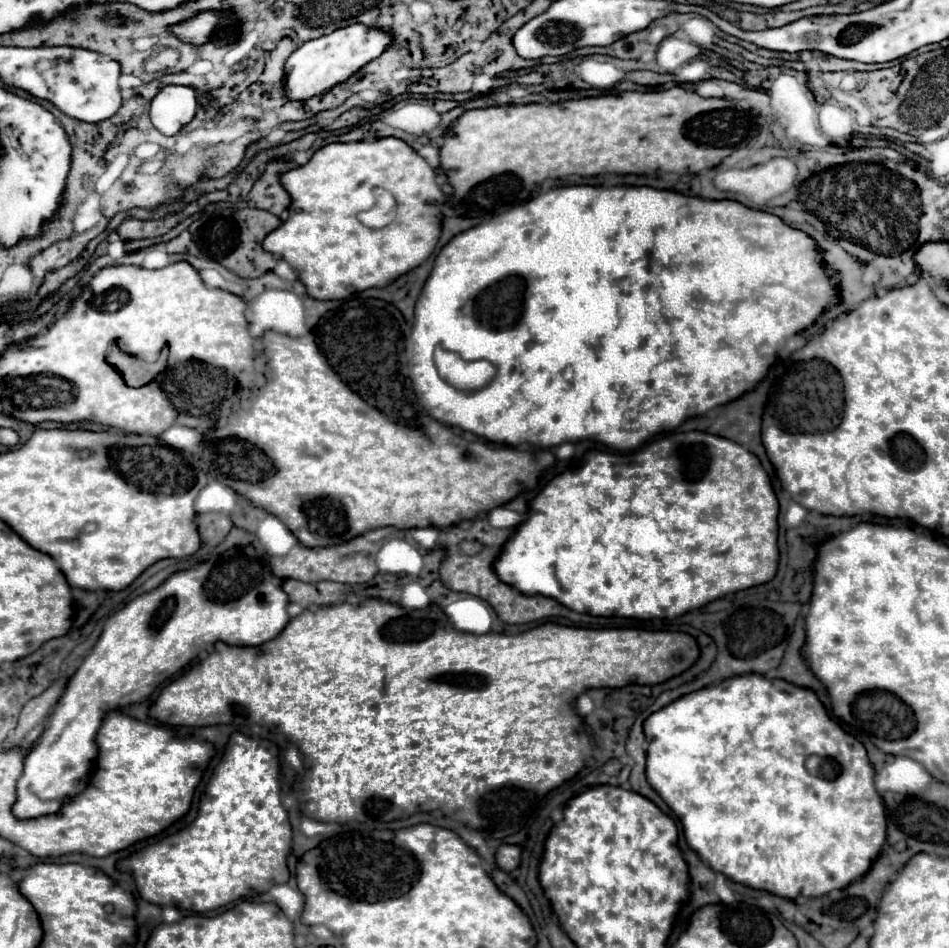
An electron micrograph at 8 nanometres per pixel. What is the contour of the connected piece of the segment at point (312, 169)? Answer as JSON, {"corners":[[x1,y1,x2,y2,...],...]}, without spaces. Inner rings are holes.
{"corners":[[397,137,359,143,329,143,317,149,307,165,279,175,283,189,291,197,289,217,263,239,263,249,285,259,297,271,299,281,307,287,307,293,313,299,345,299,351,293,385,287,395,277,423,263,439,241,441,225,437,205,441,205,445,195,435,177,433,167],[375,187,387,189,397,201,397,217,383,229,369,229,357,219,357,213,367,209,369,193]]}

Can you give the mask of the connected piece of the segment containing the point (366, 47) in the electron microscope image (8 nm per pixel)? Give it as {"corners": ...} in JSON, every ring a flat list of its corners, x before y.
{"corners":[[353,23,341,29,335,29,329,35,323,35,319,39,311,39,303,43,285,63,287,71,287,97,295,101,305,101,315,95,323,95,333,85,349,79,355,71,359,71,369,61,377,59,383,51,387,51,393,45,393,33,379,29,379,27,367,27,363,23]]}

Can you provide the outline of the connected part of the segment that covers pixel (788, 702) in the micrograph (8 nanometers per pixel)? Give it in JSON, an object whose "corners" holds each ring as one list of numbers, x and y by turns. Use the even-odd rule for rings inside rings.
{"corners":[[759,673,749,675,737,675,721,681,719,685,709,685,699,691,687,693,663,709,651,713,643,721,643,733,647,739,647,765,645,775,649,785,661,795,661,799,673,809,673,813,683,819,683,835,687,845,705,861,713,871,723,873,725,877,743,883,751,889,763,889,779,897,795,899,797,895,805,897,819,897,835,889,843,889,845,885,853,883,855,879,861,879,871,863,877,859,883,843,885,843,885,809,881,805,881,795,873,789,873,767,869,765,865,747,851,737,849,733,843,733,843,729,827,715,825,707,817,699,817,695,809,689,801,689,789,681,783,679,767,679],[809,755,829,757,835,759,841,773,835,779,827,779,825,783,819,781,815,775,807,773,805,759]]}

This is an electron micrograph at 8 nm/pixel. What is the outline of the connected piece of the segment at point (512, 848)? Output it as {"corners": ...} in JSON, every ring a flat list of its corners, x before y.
{"corners":[[501,845,497,849,497,855,495,855,495,863,499,869,511,873,513,869,517,869,519,865,519,859,521,859,521,851,517,845]]}

